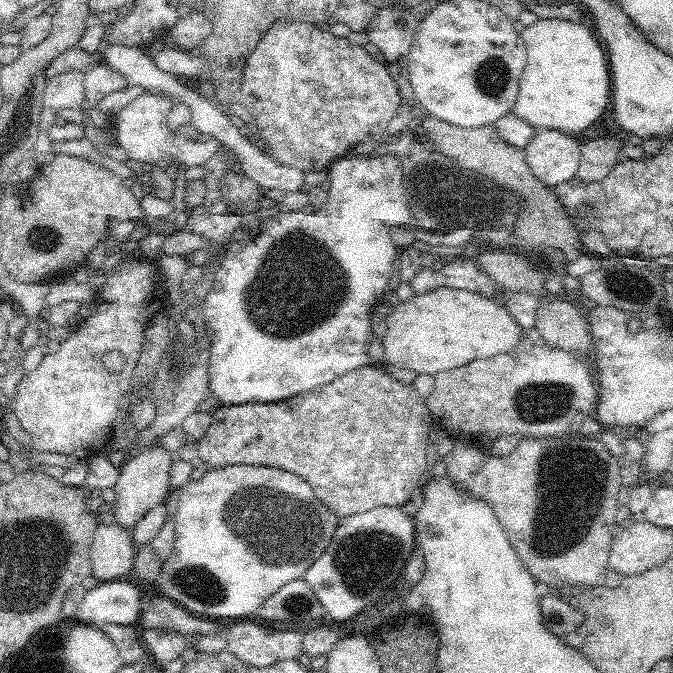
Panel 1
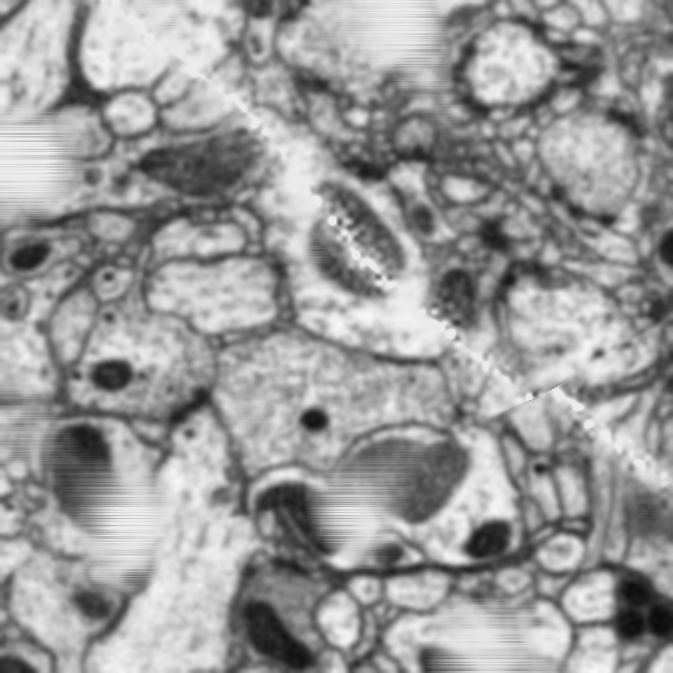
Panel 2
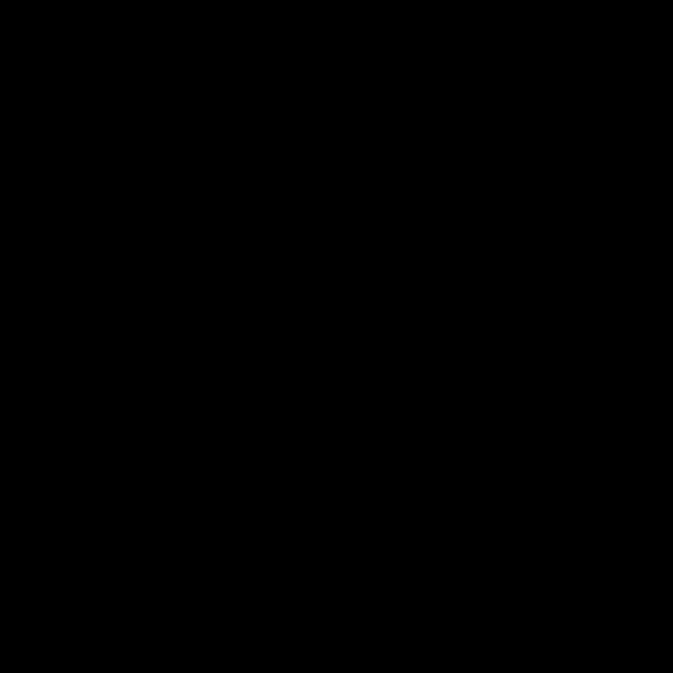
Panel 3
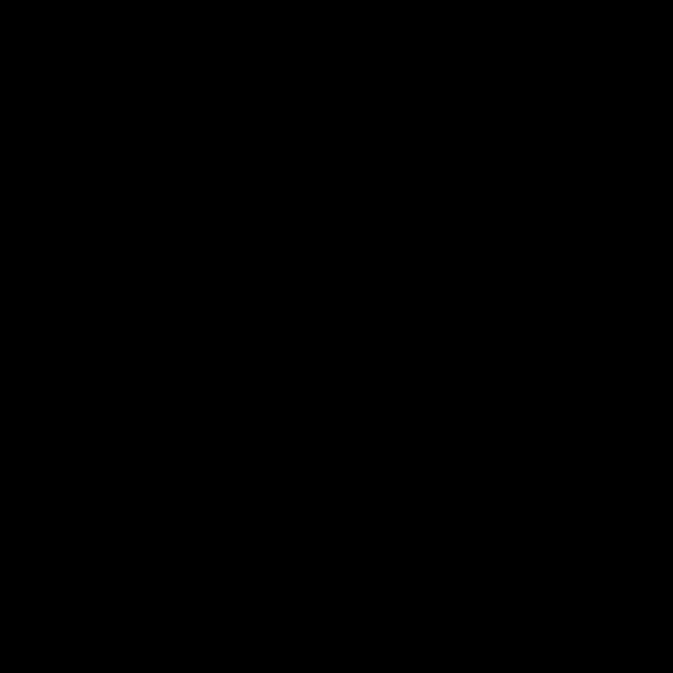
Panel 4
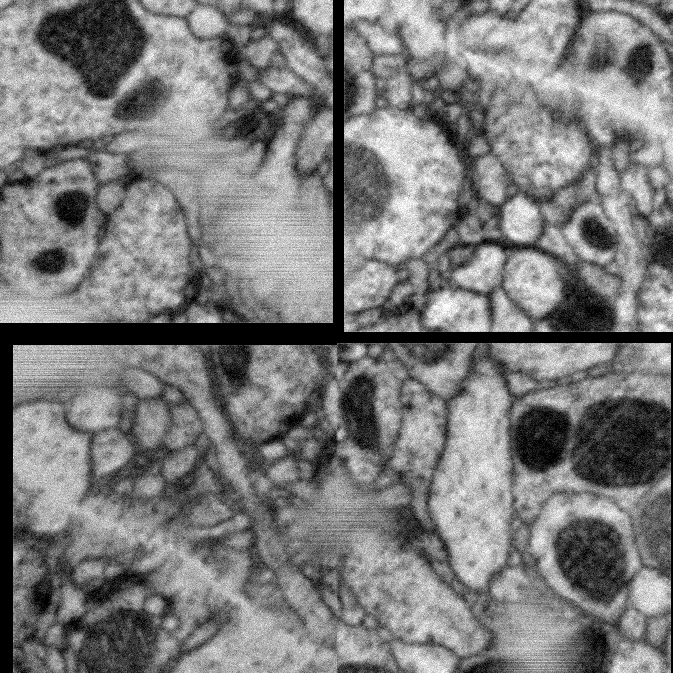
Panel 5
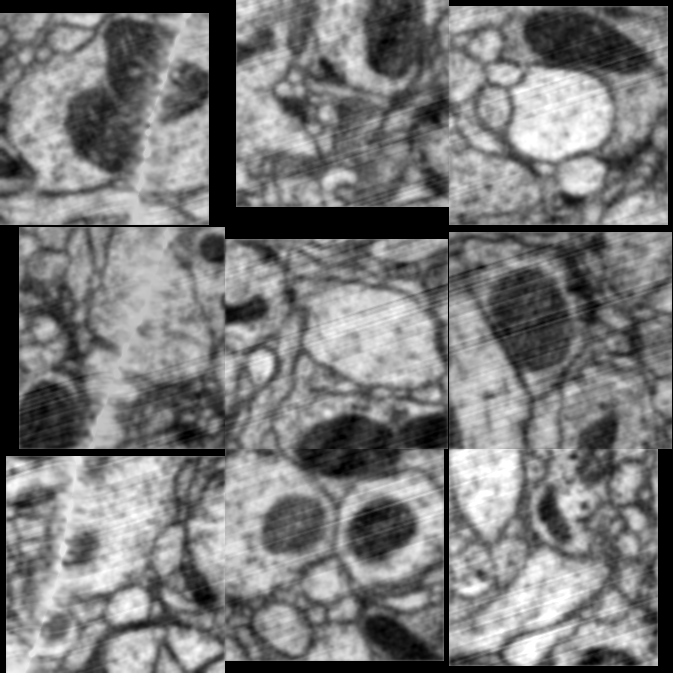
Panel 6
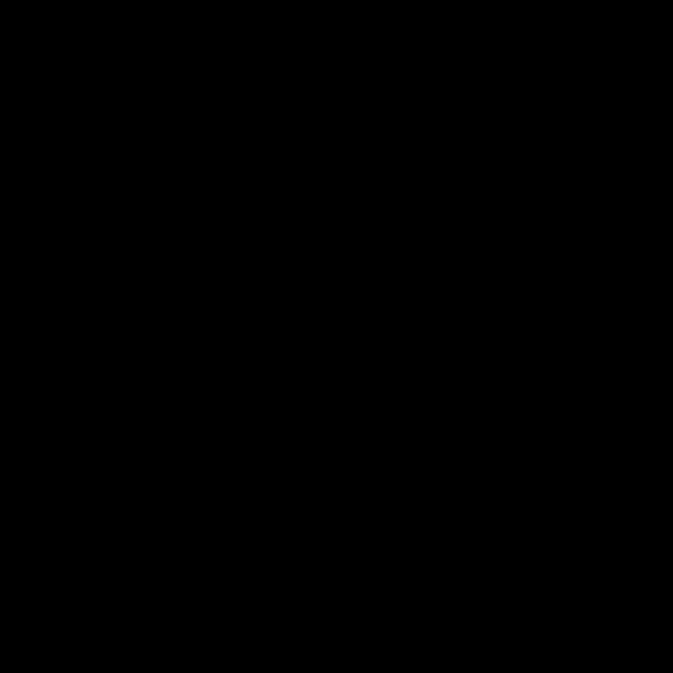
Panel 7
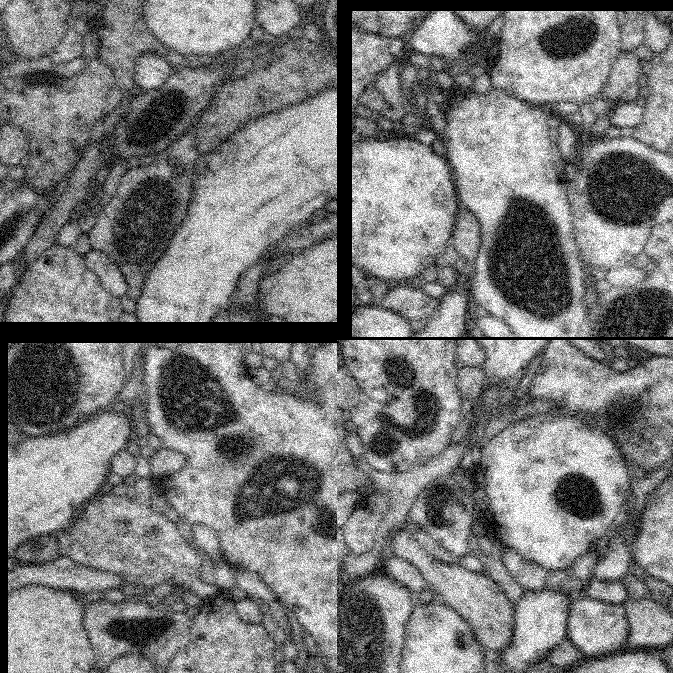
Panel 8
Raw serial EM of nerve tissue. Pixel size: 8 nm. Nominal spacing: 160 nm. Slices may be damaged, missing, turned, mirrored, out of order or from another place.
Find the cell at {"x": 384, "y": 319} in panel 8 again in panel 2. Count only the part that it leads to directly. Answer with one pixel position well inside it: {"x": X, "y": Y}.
{"x": 563, "y": 552}

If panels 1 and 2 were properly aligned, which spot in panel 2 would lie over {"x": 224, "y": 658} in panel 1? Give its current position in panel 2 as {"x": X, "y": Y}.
{"x": 460, "y": 608}

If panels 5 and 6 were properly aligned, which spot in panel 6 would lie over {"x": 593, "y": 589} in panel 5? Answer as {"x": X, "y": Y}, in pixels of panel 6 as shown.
{"x": 384, "y": 581}

